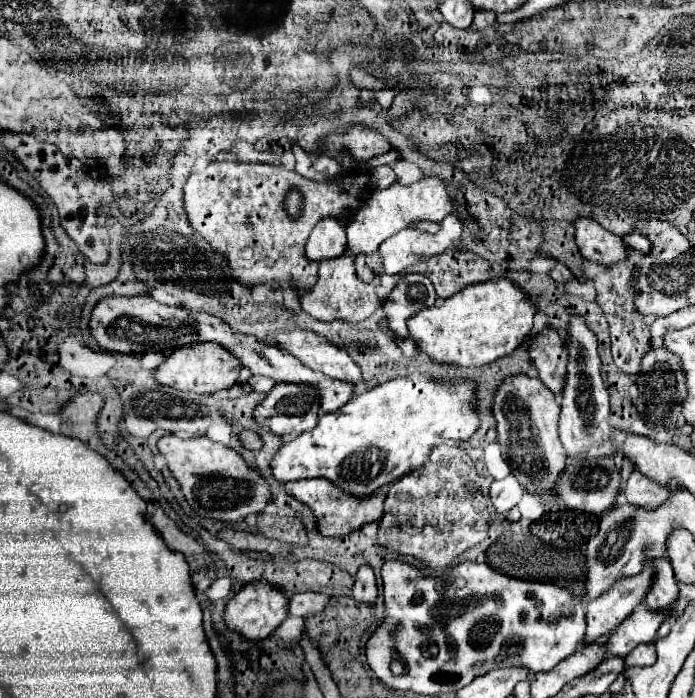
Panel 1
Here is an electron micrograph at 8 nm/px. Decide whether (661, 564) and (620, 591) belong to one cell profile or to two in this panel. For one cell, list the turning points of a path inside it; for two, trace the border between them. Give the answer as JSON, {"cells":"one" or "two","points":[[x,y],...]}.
{"cells":"two","points":[[643,603],[643,600],[646,596],[646,591],[650,590],[651,584],[654,582],[655,575],[654,569],[646,567]]}

